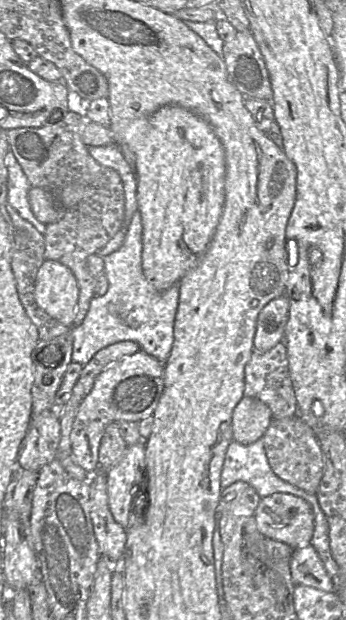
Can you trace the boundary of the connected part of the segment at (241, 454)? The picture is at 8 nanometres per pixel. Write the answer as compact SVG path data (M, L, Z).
M263 438L258 439L250 445L241 444L235 440L230 443L221 471L221 489L229 487L236 482L246 482L251 485L261 498L267 497L276 492L293 494L306 500L311 506L319 505L317 493L310 494L306 491L279 478L272 470L265 451Z

